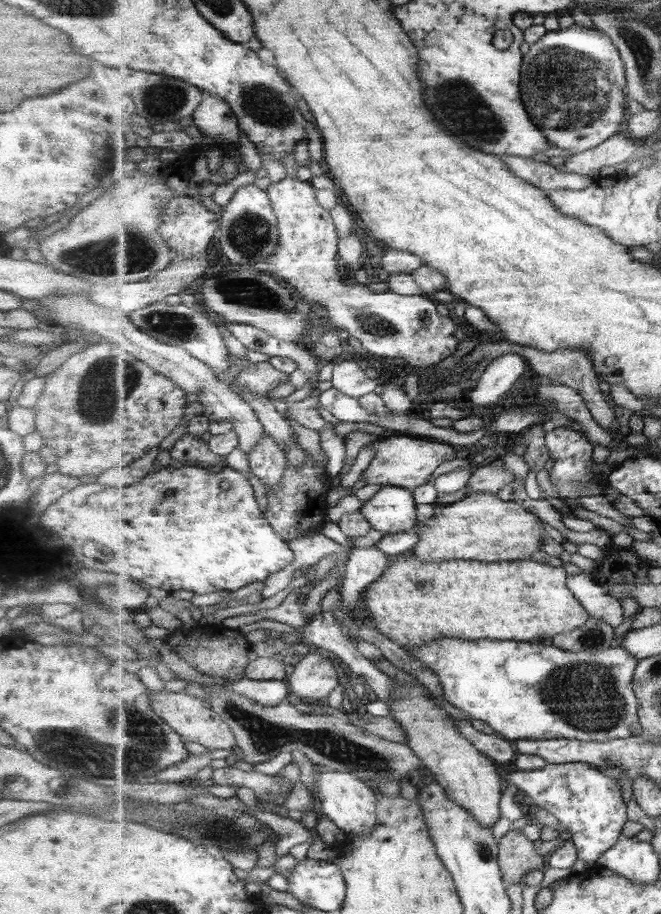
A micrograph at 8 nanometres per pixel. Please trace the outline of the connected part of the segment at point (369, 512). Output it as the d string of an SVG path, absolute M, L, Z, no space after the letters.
M386 486L364 502L360 512L381 534L411 532L418 522L413 490L404 487Z

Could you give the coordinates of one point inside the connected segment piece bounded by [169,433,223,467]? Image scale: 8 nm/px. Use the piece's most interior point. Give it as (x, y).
(190, 449)

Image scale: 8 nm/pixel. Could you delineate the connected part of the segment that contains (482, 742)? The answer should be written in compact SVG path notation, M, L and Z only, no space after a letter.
M457 720L457 729L463 733L463 736L476 745L485 756L489 756L497 763L513 762L518 754L514 742L500 737L497 733L485 734L485 732L479 732L477 728L473 728L471 721Z

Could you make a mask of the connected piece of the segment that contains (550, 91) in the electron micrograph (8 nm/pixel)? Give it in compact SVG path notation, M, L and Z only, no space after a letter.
M574 23L573 26L559 30L559 31L547 31L536 43L530 46L527 53L524 54L524 66L521 67L521 92L523 98L525 98L525 108L529 108L529 116L531 116L533 122L541 127L541 130L545 132L545 136L548 137L549 143L553 146L563 148L563 150L569 150L571 154L579 154L591 148L599 146L606 140L615 136L618 132L625 130L625 124L627 121L626 103L629 100L627 96L627 70L625 70L625 60L621 58L621 53L617 49L617 46L612 42L612 38L604 34L599 30L592 30L578 26Z

